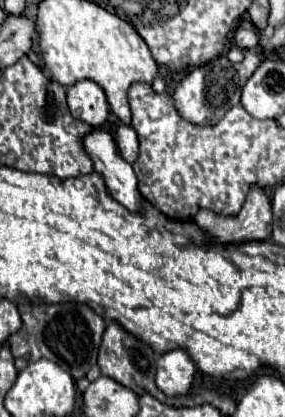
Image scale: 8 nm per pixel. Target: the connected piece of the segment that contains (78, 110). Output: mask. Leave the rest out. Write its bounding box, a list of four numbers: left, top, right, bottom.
[68,79,110,127]

